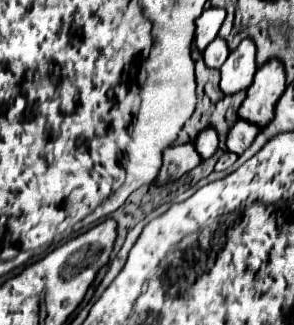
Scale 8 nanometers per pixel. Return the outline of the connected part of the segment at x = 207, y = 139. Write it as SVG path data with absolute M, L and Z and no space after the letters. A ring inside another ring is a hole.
M207 126L201 132L201 136L197 136L197 140L195 140L195 148L201 154L201 158L213 156L213 152L217 150L217 144L219 144L219 136L217 136L217 130L213 126Z

